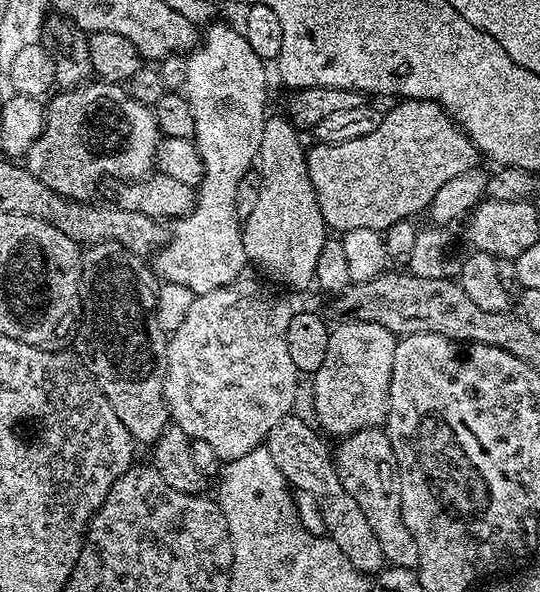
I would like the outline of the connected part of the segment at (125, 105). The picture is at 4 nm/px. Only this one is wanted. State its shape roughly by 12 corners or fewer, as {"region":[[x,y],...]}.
{"region":[[126,86],[45,107],[27,170],[87,201],[103,175],[152,174],[159,126]]}

